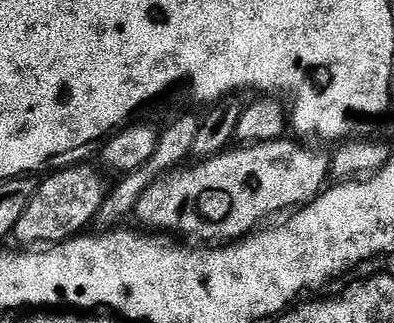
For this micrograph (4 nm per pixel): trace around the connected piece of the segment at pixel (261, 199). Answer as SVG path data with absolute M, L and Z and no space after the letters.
M290 137L251 142L249 145L227 149L220 155L213 155L211 159L195 162L195 167L186 165L181 169L168 171L155 183L150 183L148 189L144 189L138 204L134 206L133 218L139 219L143 228L153 229L158 233L173 233L178 237L186 234L187 240L201 241L206 245L225 245L237 241L251 234L261 224L258 223L261 219L266 219L277 211L289 212L291 209L305 207L317 195L322 194L330 175L331 156L321 155L310 147L313 146Z

